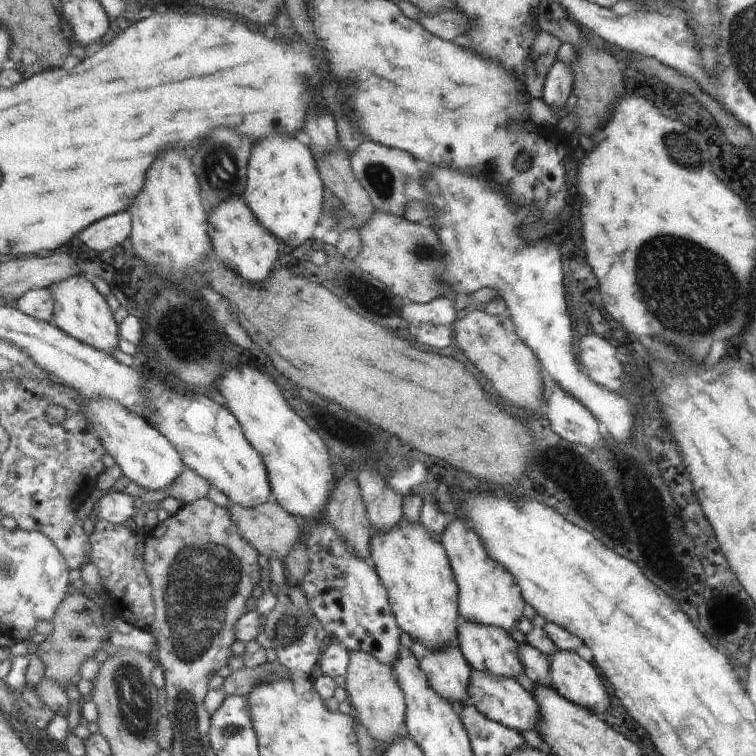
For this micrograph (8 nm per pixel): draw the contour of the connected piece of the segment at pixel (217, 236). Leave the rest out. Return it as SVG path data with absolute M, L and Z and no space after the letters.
M239 198L221 202L211 210L210 237L215 240L213 256L216 260L221 260L229 268L235 268L235 272L239 272L243 278L249 278L253 284L263 284L265 280L269 280L278 266L280 238L269 232L249 206Z

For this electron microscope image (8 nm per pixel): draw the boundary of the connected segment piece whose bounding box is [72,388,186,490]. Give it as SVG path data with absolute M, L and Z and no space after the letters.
M72 389L79 394L79 400L82 400L81 408L87 416L87 422L93 426L95 434L102 440L103 446L114 458L123 475L145 490L165 490L179 480L179 476L185 472L183 456L158 428L117 400L86 398L79 390Z

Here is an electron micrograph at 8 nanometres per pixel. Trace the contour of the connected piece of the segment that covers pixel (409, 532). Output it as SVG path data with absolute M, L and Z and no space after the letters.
M405 518L402 523L389 530L379 532L376 530L371 540L371 554L375 561L375 570L382 578L383 584L390 595L395 618L399 626L410 638L419 640L427 648L443 648L443 646L459 646L459 585L455 578L454 569L451 568L450 557L439 537L433 536L431 530L427 530L422 522L409 523Z

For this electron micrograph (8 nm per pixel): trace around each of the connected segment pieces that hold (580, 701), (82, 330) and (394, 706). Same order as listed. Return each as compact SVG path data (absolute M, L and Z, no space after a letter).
M555 650L547 658L549 664L549 676L551 677L551 687L555 689L565 700L591 711L596 716L605 712L609 708L610 692L605 680L593 663L583 660L575 652L565 650Z
M83 274L71 276L67 280L51 284L49 290L55 300L53 323L69 336L74 336L77 340L113 357L119 350L120 325L117 324L115 314L107 304L107 298L87 280L87 276Z
M365 650L351 651L348 673L341 684L347 691L348 702L358 712L357 721L362 723L378 747L393 744L397 738L409 735L406 693L389 665Z

